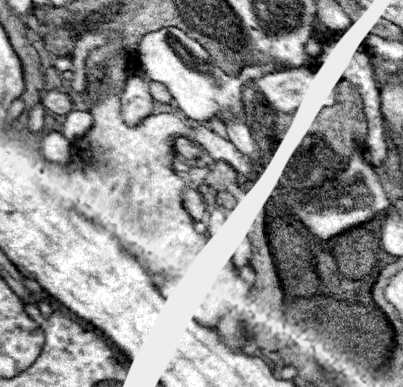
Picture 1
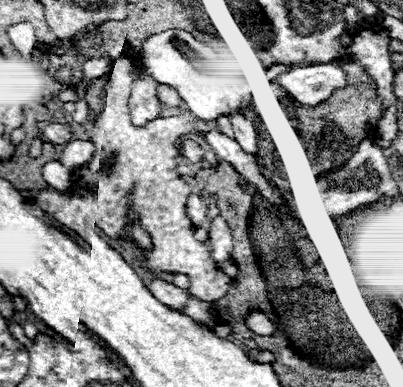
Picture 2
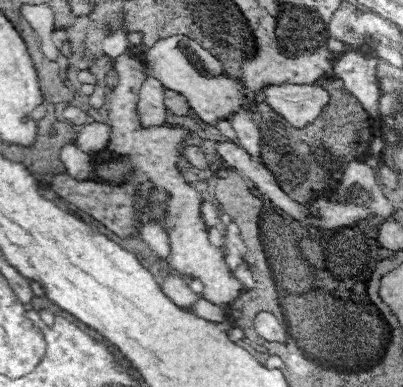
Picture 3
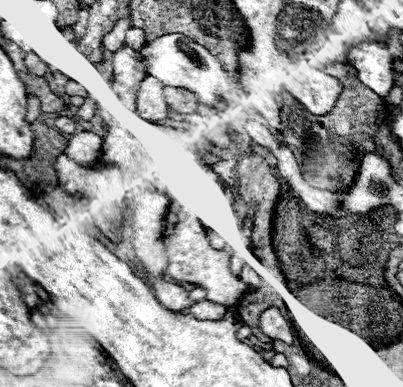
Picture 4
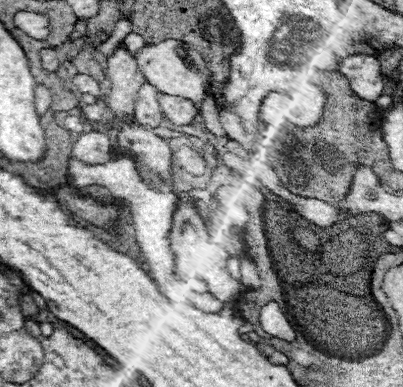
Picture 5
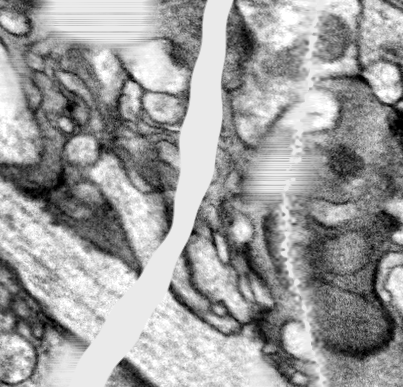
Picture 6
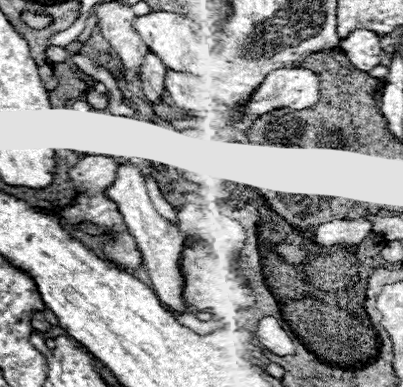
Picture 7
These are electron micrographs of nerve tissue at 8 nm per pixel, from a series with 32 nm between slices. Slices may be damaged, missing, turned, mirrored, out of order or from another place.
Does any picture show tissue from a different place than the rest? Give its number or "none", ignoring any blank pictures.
none

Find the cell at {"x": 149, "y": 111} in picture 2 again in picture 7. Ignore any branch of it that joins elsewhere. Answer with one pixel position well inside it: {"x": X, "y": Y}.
{"x": 153, "y": 73}

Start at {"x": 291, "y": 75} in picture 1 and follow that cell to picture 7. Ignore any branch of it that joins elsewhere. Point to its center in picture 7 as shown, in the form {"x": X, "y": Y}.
{"x": 284, "y": 88}

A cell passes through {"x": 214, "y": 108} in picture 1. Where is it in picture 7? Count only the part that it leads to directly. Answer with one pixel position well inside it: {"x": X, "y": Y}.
{"x": 179, "y": 41}

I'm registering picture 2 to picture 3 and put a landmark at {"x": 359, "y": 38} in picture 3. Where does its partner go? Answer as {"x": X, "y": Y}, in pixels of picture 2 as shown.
{"x": 376, "y": 18}

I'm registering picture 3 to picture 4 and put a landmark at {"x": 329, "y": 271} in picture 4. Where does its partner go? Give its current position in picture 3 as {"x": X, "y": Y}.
{"x": 315, "y": 282}

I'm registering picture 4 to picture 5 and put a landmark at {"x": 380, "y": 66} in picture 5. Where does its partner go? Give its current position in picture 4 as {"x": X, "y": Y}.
{"x": 391, "y": 60}

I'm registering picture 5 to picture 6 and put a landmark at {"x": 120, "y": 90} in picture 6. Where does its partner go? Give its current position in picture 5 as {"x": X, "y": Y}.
{"x": 136, "y": 93}

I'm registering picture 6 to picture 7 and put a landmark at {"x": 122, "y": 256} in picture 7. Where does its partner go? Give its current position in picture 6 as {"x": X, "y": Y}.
{"x": 106, "y": 239}

